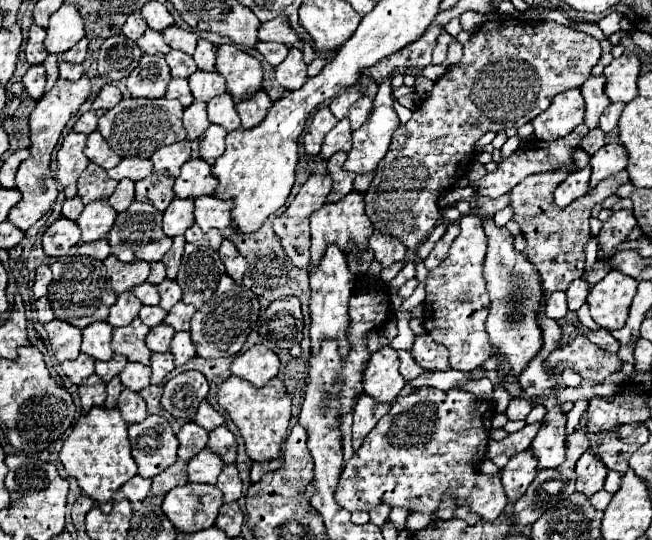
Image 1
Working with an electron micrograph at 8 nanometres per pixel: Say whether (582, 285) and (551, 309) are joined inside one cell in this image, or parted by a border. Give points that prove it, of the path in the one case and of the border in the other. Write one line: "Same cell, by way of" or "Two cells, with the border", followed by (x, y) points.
Two cells, with the border (565, 292), (567, 296), (568, 308), (571, 313)

